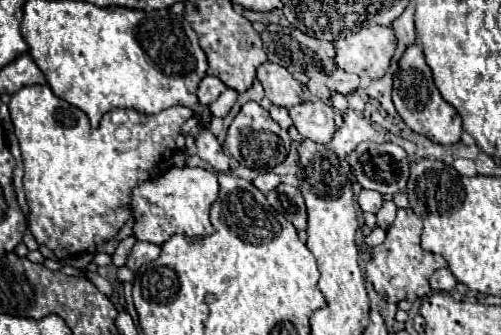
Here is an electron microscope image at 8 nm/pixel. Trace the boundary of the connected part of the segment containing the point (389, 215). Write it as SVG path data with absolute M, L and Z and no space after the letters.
M387 198L387 200L383 202L383 206L381 206L381 210L376 214L377 224L379 224L383 230L387 230L387 228L391 226L391 222L395 220L395 212L397 212L395 202L393 202L391 198Z

